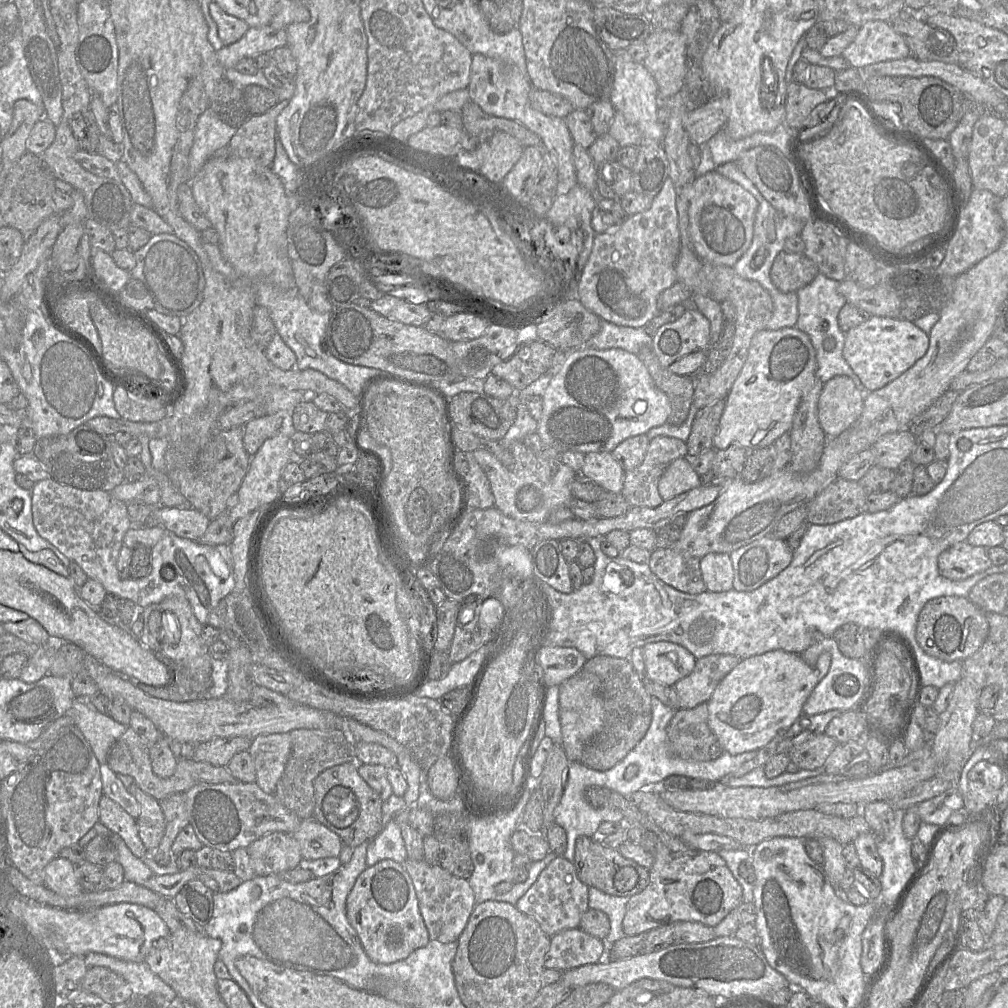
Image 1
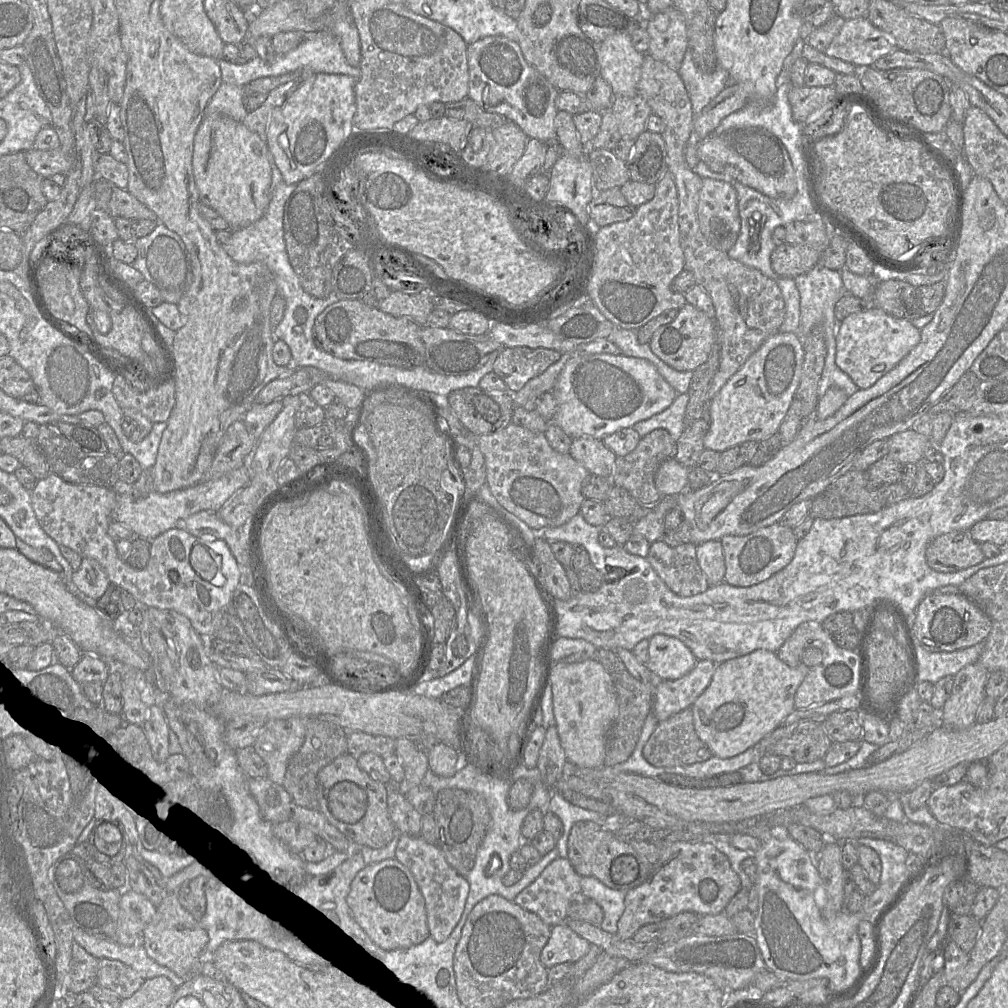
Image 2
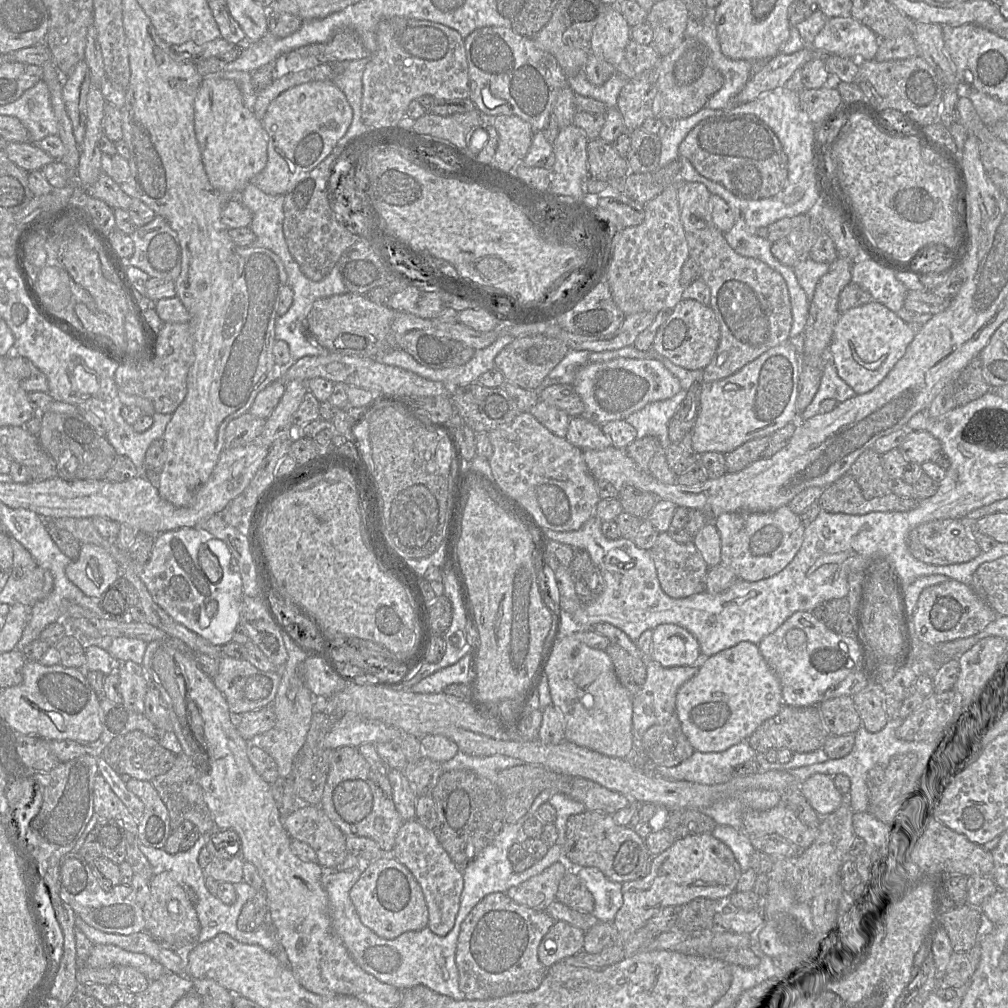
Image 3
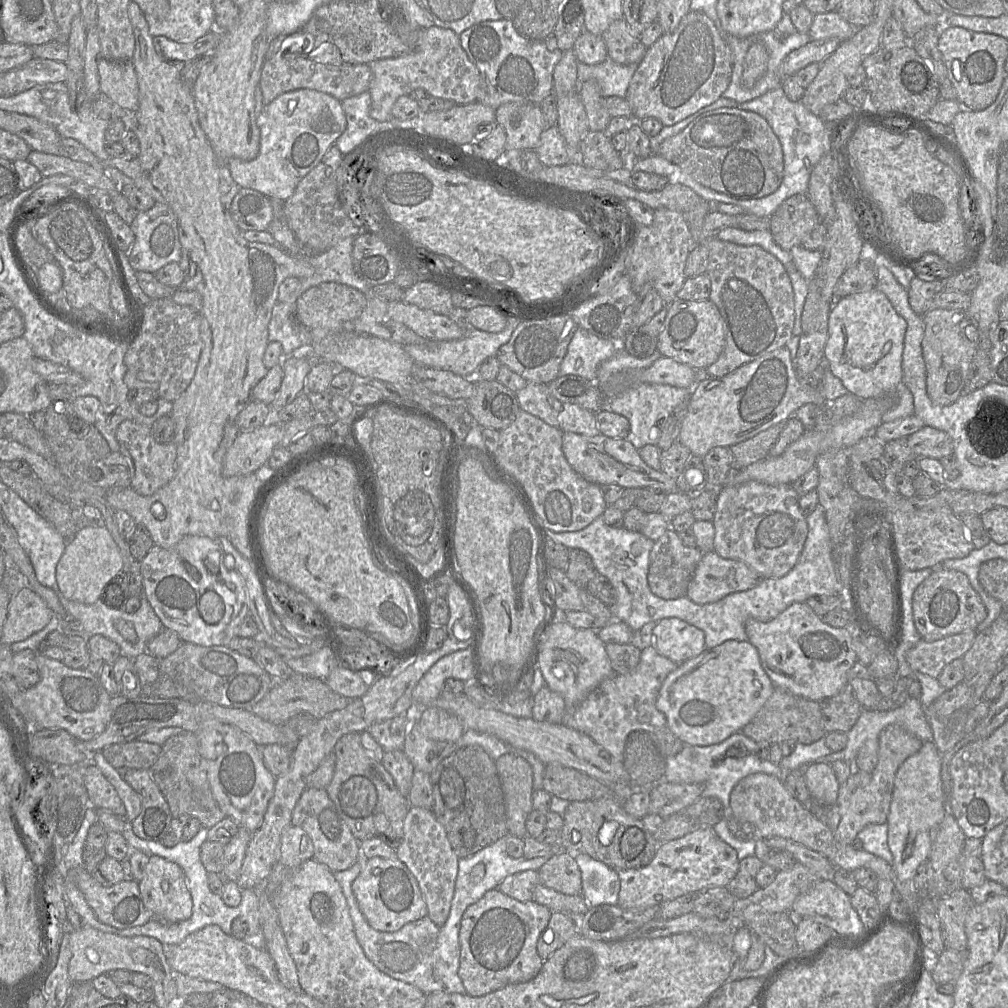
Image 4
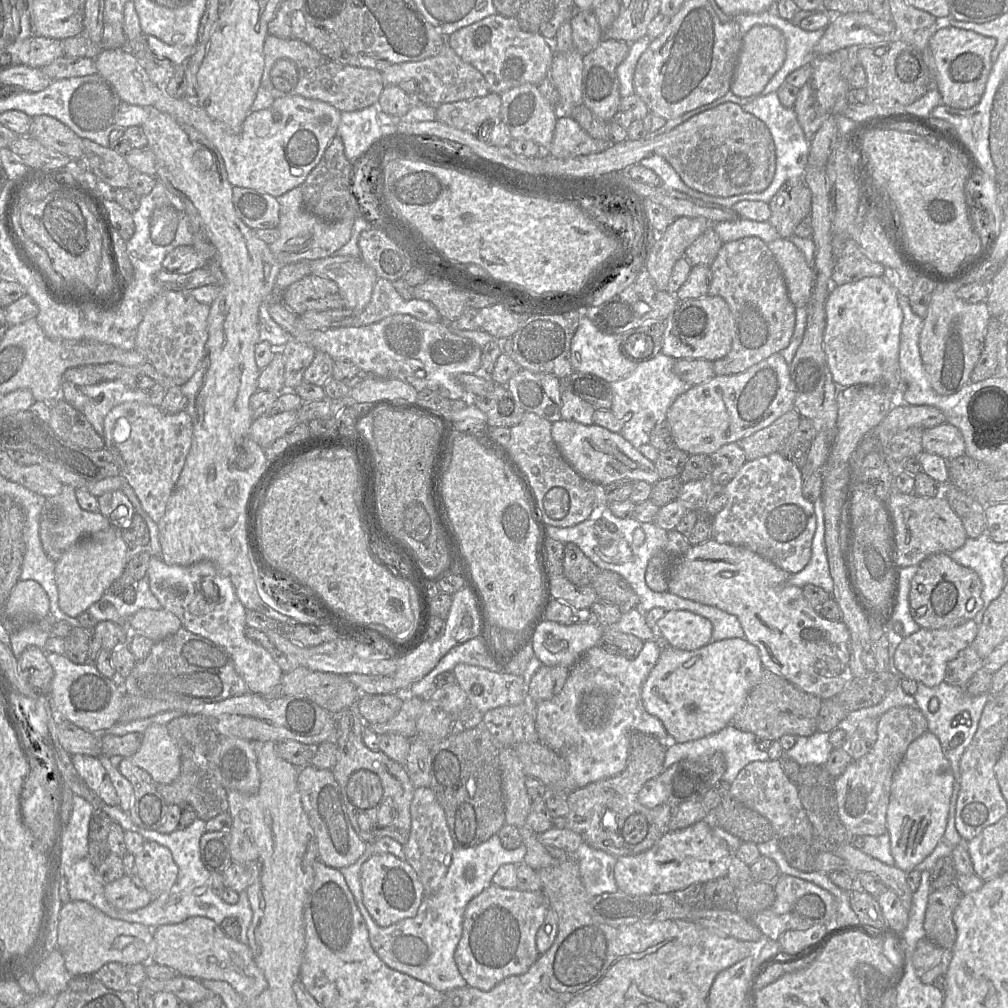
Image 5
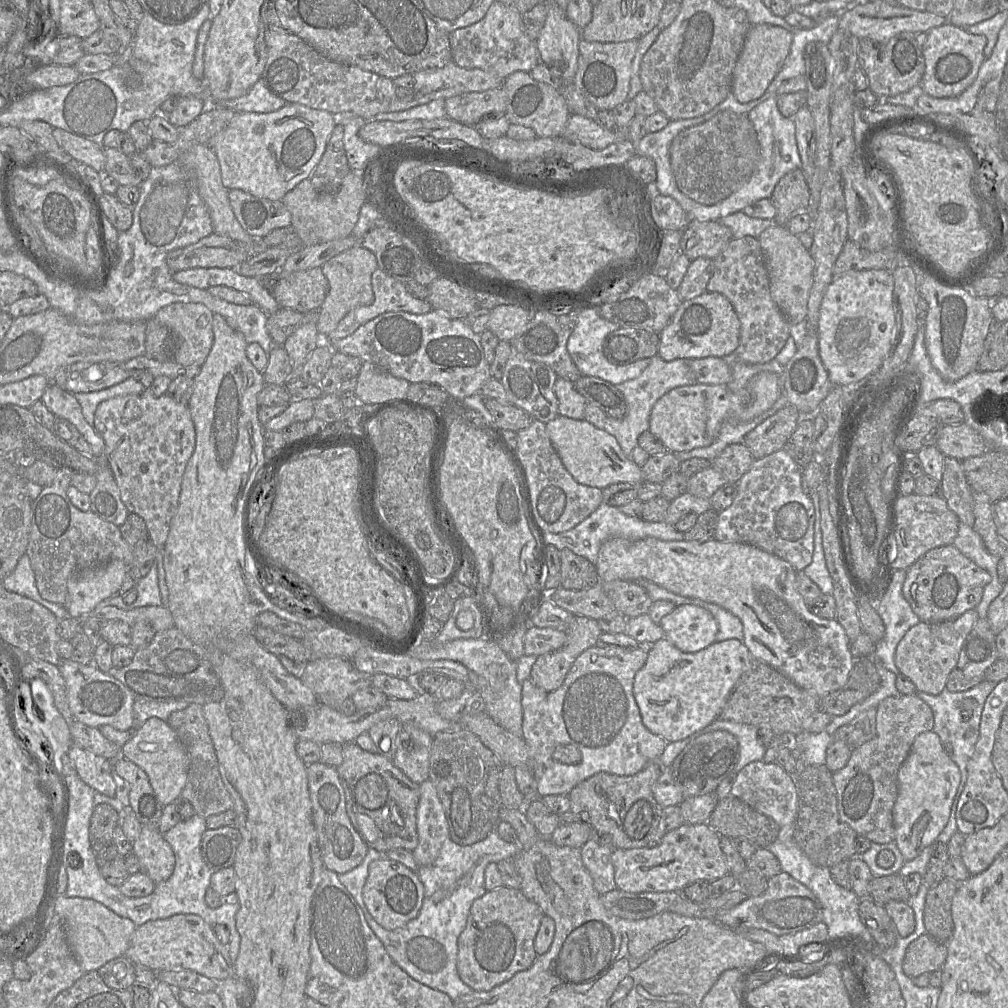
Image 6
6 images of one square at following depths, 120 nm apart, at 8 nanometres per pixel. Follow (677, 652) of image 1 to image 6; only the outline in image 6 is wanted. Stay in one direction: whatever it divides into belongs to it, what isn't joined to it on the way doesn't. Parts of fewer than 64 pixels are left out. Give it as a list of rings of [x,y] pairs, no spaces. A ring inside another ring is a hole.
[[[692,604],[674,608],[660,624],[665,637],[684,653],[695,653],[716,642],[718,623],[706,609]]]

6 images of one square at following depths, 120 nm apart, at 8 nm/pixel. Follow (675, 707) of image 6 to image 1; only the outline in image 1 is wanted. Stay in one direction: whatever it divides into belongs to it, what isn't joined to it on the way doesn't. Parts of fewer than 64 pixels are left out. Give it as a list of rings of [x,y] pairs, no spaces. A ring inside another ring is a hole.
[[[771,650],[741,661],[720,681],[707,702],[708,725],[724,752],[738,755],[758,750],[769,743],[781,730],[788,729],[803,714],[803,705],[814,687],[829,671],[831,655],[823,652],[815,666],[807,664],[800,654]]]

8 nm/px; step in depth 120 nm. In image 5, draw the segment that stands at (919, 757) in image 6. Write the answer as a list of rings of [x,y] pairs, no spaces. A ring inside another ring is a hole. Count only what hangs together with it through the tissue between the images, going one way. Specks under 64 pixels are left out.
[[[927,731],[907,748],[892,780],[887,809],[887,832],[895,866],[906,873],[914,870],[942,840],[948,824],[954,775],[939,739]]]

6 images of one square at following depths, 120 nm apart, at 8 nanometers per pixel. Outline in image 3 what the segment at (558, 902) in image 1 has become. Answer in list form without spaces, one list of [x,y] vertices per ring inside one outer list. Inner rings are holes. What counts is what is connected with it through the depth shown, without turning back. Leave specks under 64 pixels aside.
[[[558,861],[521,884],[510,887],[506,894],[518,904],[545,911],[557,900],[559,883],[570,869],[566,862]]]

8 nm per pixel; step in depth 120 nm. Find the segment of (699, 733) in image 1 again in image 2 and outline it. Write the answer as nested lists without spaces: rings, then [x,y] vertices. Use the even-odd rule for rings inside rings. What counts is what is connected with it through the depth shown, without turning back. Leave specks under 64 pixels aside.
[[[691,708],[660,721],[643,748],[644,758],[656,767],[687,766],[713,756],[697,735]]]

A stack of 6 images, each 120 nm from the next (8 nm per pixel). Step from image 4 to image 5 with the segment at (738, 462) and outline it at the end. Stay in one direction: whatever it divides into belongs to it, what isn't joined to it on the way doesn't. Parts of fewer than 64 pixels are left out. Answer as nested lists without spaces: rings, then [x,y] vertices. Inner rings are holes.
[[[792,408],[771,425],[739,440],[746,461],[780,451],[784,441],[797,428],[800,418],[798,411]]]

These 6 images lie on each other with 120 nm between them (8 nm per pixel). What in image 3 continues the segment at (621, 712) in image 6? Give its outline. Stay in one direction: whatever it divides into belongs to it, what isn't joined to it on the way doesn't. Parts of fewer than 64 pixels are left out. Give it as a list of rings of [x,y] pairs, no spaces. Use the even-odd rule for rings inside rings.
[[[647,659],[646,680],[639,692],[632,697],[632,723],[635,737],[642,737],[652,726],[665,723],[676,712],[676,695],[679,688],[696,675],[698,664],[692,666],[664,667]]]

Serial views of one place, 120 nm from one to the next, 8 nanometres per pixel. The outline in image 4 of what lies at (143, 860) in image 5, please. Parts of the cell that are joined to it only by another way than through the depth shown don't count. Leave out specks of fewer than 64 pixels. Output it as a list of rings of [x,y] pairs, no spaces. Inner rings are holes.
[[[152,855],[145,866],[143,877],[138,881],[141,899],[144,906],[158,920],[173,924],[187,920],[192,915],[193,903],[186,886],[182,868],[163,857]]]

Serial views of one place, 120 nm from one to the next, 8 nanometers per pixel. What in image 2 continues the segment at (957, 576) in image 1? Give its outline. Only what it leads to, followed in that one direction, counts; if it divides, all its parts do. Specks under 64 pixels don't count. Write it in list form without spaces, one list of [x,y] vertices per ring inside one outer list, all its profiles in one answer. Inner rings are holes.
[[[954,530],[932,539],[925,555],[928,566],[943,573],[964,570],[985,559],[980,544],[965,530]]]

